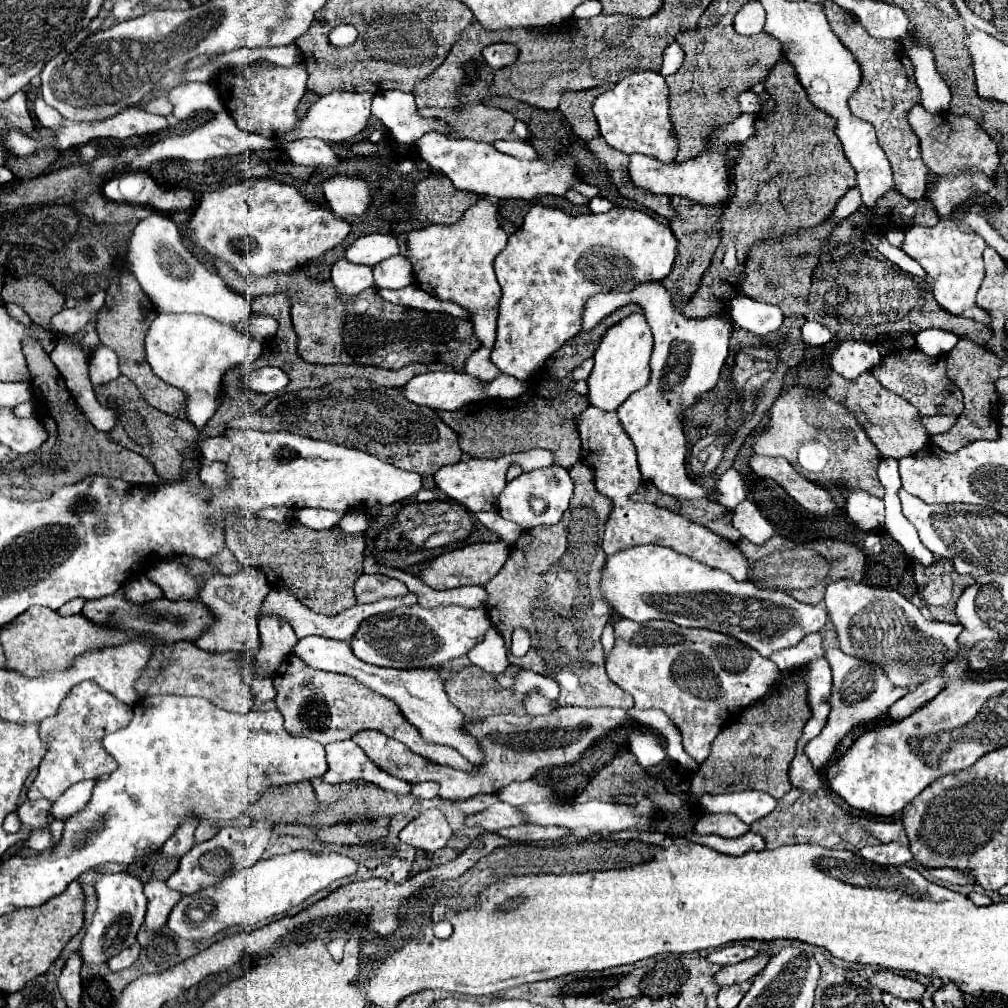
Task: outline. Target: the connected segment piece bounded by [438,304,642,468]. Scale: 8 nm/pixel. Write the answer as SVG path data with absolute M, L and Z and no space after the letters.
M628 304L612 312L612 316L606 316L604 322L600 322L590 332L580 332L572 342L566 342L556 354L552 354L552 370L542 368L536 372L530 380L526 380L526 392L520 398L514 400L486 400L480 404L471 404L456 411L438 412L438 416L458 434L460 448L474 456L474 458L500 458L512 452L526 452L532 448L546 448L556 454L556 464L562 468L570 468L580 460L580 436L576 434L576 414L580 410L588 408L588 398L574 392L574 390L552 390L550 382L572 386L572 370L580 366L586 358L594 356L594 350L600 344L602 334L620 322L622 318L642 312L640 306Z

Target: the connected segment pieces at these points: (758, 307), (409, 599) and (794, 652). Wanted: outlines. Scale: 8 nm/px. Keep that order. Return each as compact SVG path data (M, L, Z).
M730 296L728 304L730 304L732 320L740 328L744 328L752 334L758 334L758 336L776 332L784 320L780 308L752 300L748 296Z
M272 588L272 590L266 594L264 602L262 602L260 616L270 616L270 614L272 614L272 616L280 616L280 618L288 620L298 638L304 638L304 636L314 634L314 636L324 636L324 638L348 642L348 640L352 638L352 634L356 632L356 628L358 628L358 624L360 624L362 620L366 620L366 618L370 618L370 616L374 616L374 614L392 612L392 610L396 610L396 608L400 608L400 606L412 606L412 604L416 604L416 600L418 600L418 598L416 598L414 594L408 594L408 596L404 596L404 598L384 598L384 600L378 600L378 602L374 602L374 604L358 604L358 606L352 606L352 608L340 612L340 614L324 616L324 614L316 614L316 612L308 610L298 598L292 598L292 594L288 594L288 590L276 590L276 588Z
M818 632L808 634L806 638L802 638L802 642L798 642L796 646L784 650L784 652L774 652L770 656L770 660L780 668L780 670L792 670L798 668L802 664L808 664L816 658L822 658L824 650L822 650L822 638Z

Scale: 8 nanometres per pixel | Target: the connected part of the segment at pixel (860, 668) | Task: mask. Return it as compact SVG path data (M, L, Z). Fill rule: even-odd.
M824 648L824 650L828 652L828 662L830 662L830 668L832 668L832 674L834 674L834 688L832 688L832 700L830 700L832 710L830 710L830 718L828 718L828 724L824 726L824 730L804 746L804 754L810 758L810 762L816 770L826 766L826 762L834 754L836 744L858 722L870 722L870 720L876 720L876 718L884 716L886 710L898 698L908 694L908 688L900 688L900 686L894 686L890 682L884 668L868 666L864 660L852 658L852 656L844 654L840 648Z

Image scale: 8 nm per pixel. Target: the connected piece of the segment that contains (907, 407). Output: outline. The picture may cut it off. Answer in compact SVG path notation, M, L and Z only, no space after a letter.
M830 372L830 386L826 388L826 394L832 400L840 402L842 406L848 406L856 414L856 418L864 426L868 438L874 442L874 446L880 450L880 454L884 458L904 458L904 456L916 454L918 450L922 450L928 444L928 438L930 438L928 430L924 430L924 426L920 426L920 422L916 422L916 418L922 418L918 414L918 410L902 396L882 388L882 384L870 372L866 372L864 376L860 376L854 382L844 380L836 372Z

